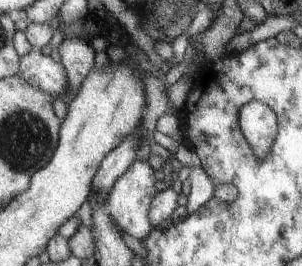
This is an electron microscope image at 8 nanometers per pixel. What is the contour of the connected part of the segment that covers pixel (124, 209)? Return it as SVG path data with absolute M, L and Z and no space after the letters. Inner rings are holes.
M136 159L130 169L125 174L122 174L122 177L118 178L117 182L114 182L114 186L108 192L109 214L112 216L114 223L122 231L140 241L150 234L149 214L152 209L150 202L153 202L152 196L156 192L154 184L156 184L154 168L148 164L148 161L142 162L142 160Z

